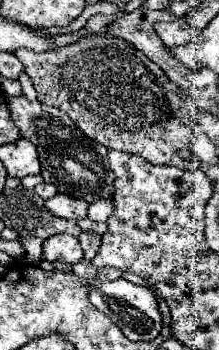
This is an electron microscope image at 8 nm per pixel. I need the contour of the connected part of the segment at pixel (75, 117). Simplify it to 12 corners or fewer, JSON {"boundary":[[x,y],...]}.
{"boundary":[[126,39],[16,57],[106,149],[190,169],[186,91]]}

